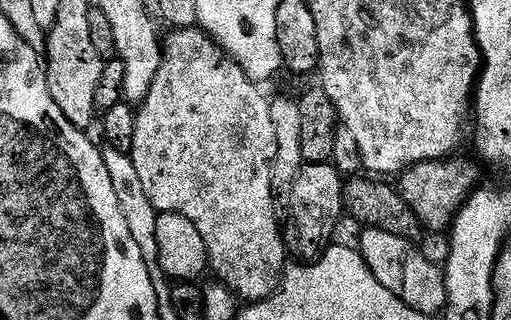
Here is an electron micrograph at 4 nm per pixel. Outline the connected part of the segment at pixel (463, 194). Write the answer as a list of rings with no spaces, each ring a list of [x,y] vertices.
[[[447,157],[417,163],[397,176],[398,194],[402,196],[408,209],[412,209],[412,213],[416,213],[418,222],[427,232],[449,232],[450,228],[454,226],[454,218],[458,215],[458,211],[479,186],[477,169],[468,160],[458,158]]]

